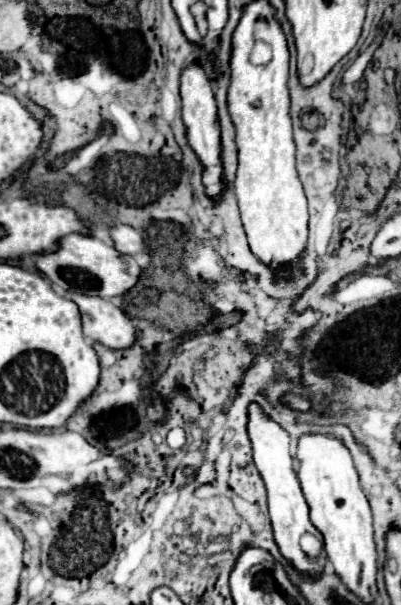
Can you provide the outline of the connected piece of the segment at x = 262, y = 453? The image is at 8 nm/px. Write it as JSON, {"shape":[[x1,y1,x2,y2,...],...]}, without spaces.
{"shape":[[257,404,249,406,249,438,251,438,251,444,253,444,253,458,255,458,257,470,263,476,267,496,269,496,269,514,271,514,275,544,279,546,279,552,283,554,283,558,289,560,293,564,293,568,305,580,317,580,323,574,325,558,321,558,317,564,307,562,307,558,305,558,305,554,299,546,299,540,301,540,303,534,311,534,315,538,321,538,321,534,315,530,315,526,311,526,309,506,303,498,303,490,301,490,299,480,297,480,295,470,293,470,291,438,279,424,275,424,271,418,267,418]]}

